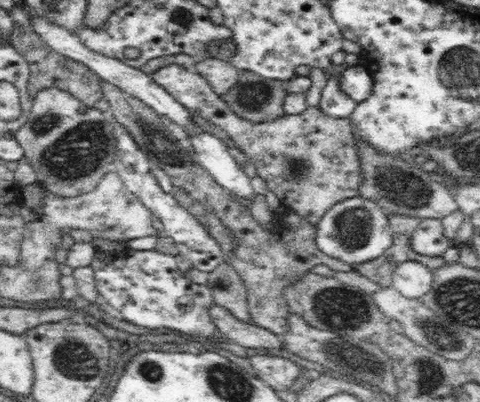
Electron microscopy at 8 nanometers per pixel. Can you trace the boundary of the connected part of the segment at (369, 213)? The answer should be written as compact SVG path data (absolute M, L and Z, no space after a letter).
M362 196L348 197L322 216L316 226L316 245L318 250L349 265L374 260L385 254L392 246L392 234L387 213L377 203Z

